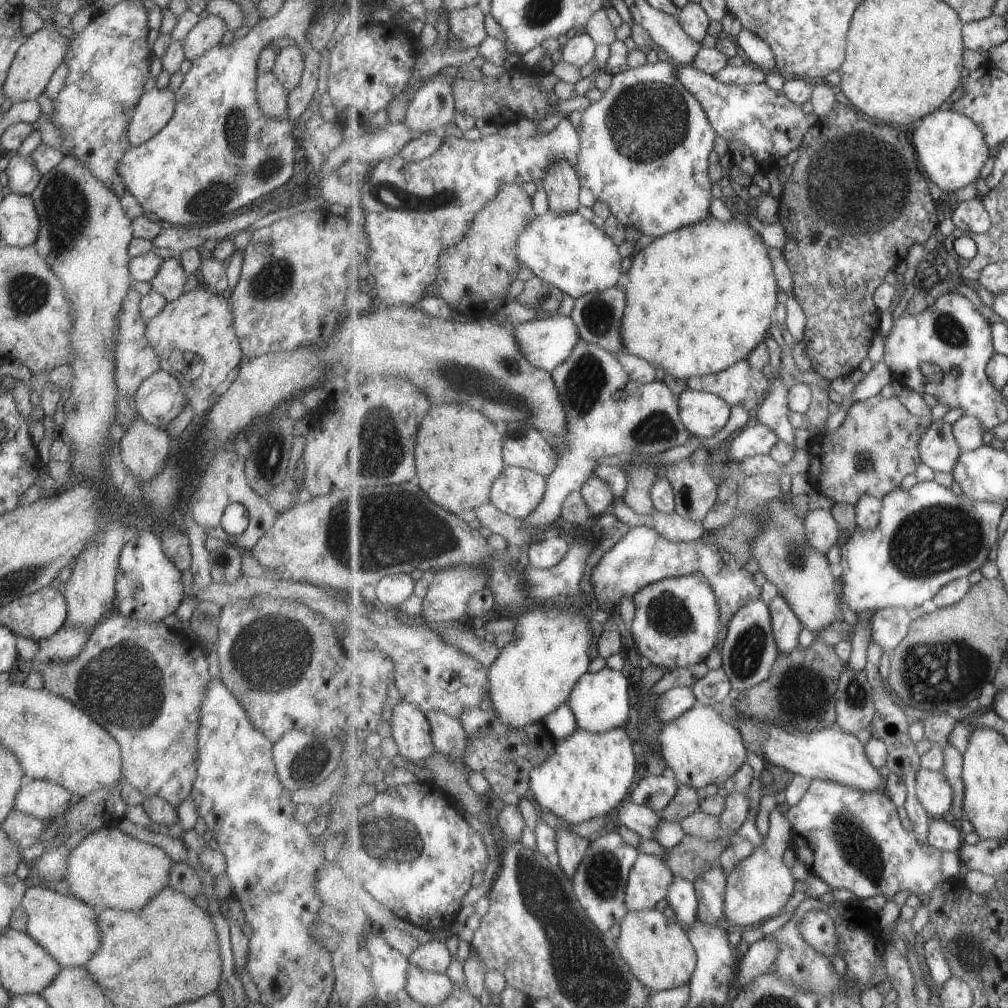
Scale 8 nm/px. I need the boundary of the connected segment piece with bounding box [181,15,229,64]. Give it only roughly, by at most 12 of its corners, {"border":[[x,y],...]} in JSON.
{"border":[[219,16],[200,19],[181,40],[186,63],[220,45],[229,28]]}

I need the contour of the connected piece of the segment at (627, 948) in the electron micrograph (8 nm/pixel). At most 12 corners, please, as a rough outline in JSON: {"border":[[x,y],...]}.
{"border":[[662,910],[629,911],[617,941],[654,992],[690,984],[689,932]]}

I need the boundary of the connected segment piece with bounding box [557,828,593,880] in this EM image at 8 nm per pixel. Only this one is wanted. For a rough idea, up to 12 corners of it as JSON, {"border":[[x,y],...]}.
{"border":[[559,831],[561,867],[574,880],[593,842]]}

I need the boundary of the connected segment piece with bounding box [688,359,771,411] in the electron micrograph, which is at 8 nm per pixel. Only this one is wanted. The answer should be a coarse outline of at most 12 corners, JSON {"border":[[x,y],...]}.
{"border":[[750,359],[692,377],[690,389],[760,410],[770,379]]}

